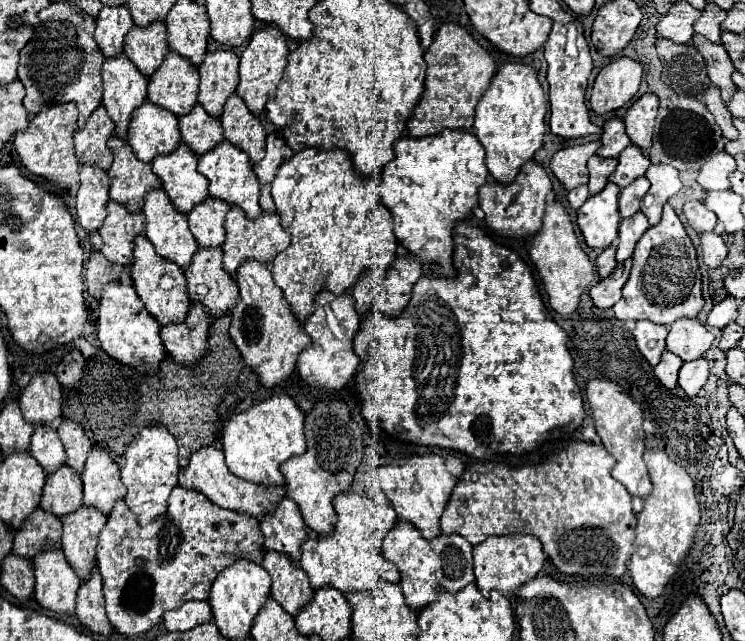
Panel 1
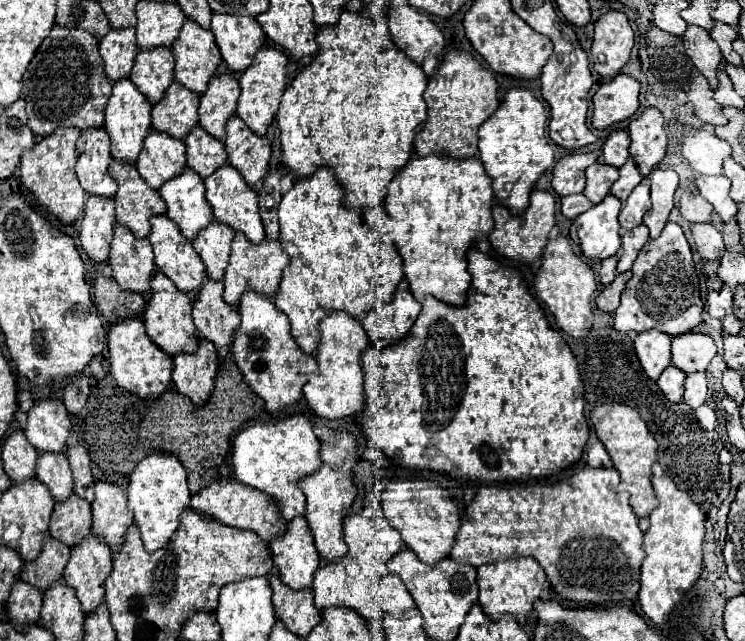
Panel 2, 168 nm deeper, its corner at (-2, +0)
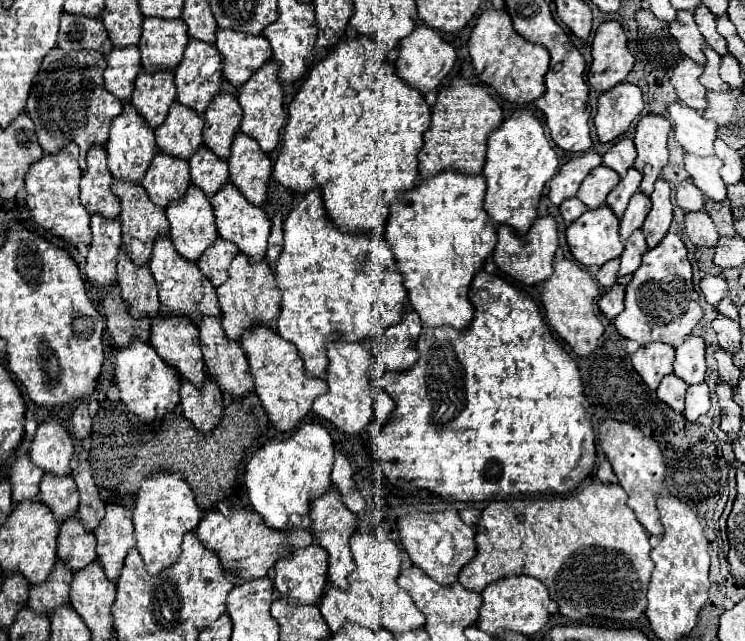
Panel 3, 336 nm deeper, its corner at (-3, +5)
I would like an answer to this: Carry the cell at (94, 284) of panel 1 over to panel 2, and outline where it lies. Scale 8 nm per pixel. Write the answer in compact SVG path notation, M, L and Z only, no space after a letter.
M98 274L94 278L94 302L98 312L110 322L114 318L126 316L140 316L146 302L138 292L126 292L118 288L114 278L106 278Z

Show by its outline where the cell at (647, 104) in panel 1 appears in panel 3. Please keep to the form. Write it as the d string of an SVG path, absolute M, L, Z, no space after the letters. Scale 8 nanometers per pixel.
M645 115L637 123L637 133L633 139L635 147L637 147L637 159L635 159L633 167L643 175L641 191L647 197L651 195L653 183L659 179L661 169L667 165L669 131L671 131L669 121L659 115Z

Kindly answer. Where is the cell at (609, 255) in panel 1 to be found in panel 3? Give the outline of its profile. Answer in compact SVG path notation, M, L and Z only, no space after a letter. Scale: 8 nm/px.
M619 259L615 261L609 261L607 265L603 265L599 271L597 271L597 281L605 287L605 289L611 289L617 281L617 269L619 269Z

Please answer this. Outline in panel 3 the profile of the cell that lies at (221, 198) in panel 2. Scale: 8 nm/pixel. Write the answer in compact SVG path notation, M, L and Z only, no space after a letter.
M227 183L219 193L215 193L211 197L211 207L215 211L215 223L217 223L217 231L219 237L223 237L225 241L231 241L239 247L239 251L249 257L249 261L261 261L267 253L267 239L271 235L271 221L265 215L265 211L261 207L251 205L235 185Z

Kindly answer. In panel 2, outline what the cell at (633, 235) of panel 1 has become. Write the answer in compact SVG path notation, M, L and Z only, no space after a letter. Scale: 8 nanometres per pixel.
M640 224L638 228L622 234L622 248L620 248L620 260L618 260L618 272L626 272L632 268L638 252L648 242L648 228Z

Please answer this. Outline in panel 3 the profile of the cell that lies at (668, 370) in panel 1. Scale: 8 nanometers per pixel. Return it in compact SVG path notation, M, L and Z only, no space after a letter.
M671 373L661 381L661 385L657 389L657 399L667 403L675 413L683 413L683 409L685 409L685 389L687 389L687 385L679 377L675 379L675 375Z

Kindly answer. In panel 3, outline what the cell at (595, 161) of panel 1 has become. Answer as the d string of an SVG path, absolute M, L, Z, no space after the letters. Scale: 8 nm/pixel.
M599 165L595 167L581 183L577 191L577 199L587 205L587 209L597 209L605 203L605 197L617 187L619 175L613 169Z

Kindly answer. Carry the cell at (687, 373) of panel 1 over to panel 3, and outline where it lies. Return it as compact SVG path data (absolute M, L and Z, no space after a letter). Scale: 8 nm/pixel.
M707 383L687 387L687 407L685 407L683 415L687 417L689 423L695 423L701 415L705 415L709 411L709 407L711 407L711 401L709 401Z

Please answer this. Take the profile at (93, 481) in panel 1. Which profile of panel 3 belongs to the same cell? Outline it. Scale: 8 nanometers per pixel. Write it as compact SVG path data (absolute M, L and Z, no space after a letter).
M107 505L107 515L95 531L97 555L105 575L117 583L127 553L135 547L135 533L129 511L123 505Z

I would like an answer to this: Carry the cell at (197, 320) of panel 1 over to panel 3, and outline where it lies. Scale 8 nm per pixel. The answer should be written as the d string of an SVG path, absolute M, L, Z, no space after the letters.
M207 377L203 389L195 389L189 381L181 383L181 413L201 433L211 433L223 417L223 393L213 377Z

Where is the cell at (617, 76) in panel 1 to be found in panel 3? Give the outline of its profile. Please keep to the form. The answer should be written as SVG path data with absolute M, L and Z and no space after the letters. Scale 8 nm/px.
M627 81L619 83L607 93L601 93L597 101L597 115L593 119L599 141L609 143L621 137L643 111L643 107L645 103L641 89Z

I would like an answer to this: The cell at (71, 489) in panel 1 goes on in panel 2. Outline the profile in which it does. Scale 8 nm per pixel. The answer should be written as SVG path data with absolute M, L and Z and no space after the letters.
M70 494L66 502L54 504L50 518L50 534L68 546L76 546L92 528L90 504L78 494Z

